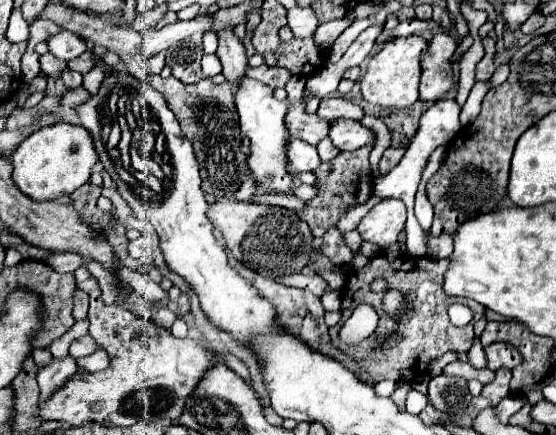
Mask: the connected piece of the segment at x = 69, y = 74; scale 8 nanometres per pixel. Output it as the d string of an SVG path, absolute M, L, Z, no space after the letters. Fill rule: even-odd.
M67 69L67 71L61 73L61 77L63 77L63 83L65 83L65 87L67 87L69 91L75 91L75 89L83 87L83 75L77 73L77 71Z

